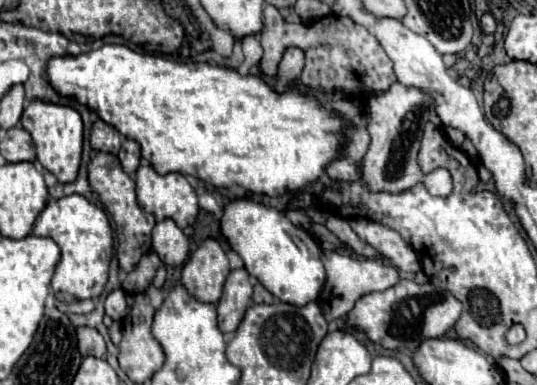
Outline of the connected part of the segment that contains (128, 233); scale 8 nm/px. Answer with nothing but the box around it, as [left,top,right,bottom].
[88,152,156,274]

